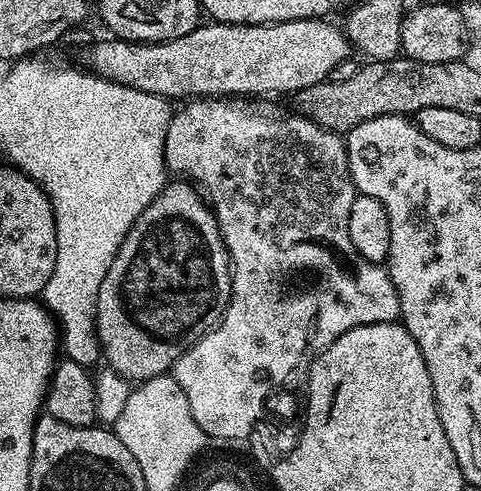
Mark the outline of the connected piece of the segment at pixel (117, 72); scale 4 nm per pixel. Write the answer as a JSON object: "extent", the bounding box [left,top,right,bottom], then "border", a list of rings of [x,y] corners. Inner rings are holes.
{"extent":[84,18,351,101],"border":[[[328,18],[319,19],[296,19],[295,21],[287,21],[286,23],[219,23],[216,21],[206,22],[204,25],[198,25],[194,31],[187,33],[183,37],[175,37],[168,39],[162,43],[133,43],[130,39],[118,39],[116,37],[108,37],[109,39],[101,39],[98,43],[93,43],[89,47],[89,52],[85,55],[84,66],[92,71],[95,75],[101,75],[104,79],[109,79],[113,83],[119,85],[127,85],[131,89],[139,89],[148,95],[161,95],[170,101],[189,101],[194,97],[261,97],[257,95],[289,95],[292,96],[298,91],[307,89],[316,83],[326,82],[331,73],[331,69],[335,69],[335,65],[339,65],[339,61],[350,58],[351,42],[345,31],[340,26],[329,23]],[[264,55],[273,55],[274,63],[257,63],[257,59],[261,59]]]}

